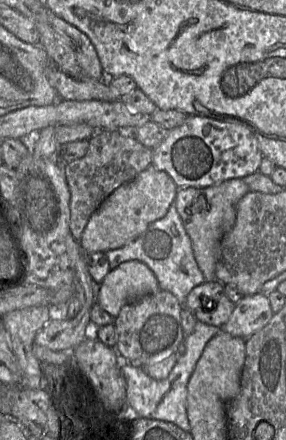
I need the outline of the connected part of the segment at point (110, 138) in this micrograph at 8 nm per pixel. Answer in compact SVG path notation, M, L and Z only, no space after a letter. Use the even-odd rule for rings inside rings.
M129 129L101 131L94 135L89 139L87 153L83 157L71 161L64 166L65 177L70 191L69 228L72 236L77 241L80 241L90 217L103 201L118 187L133 180L139 173L152 164L153 150L141 144L132 134L127 134L125 131L129 131Z

